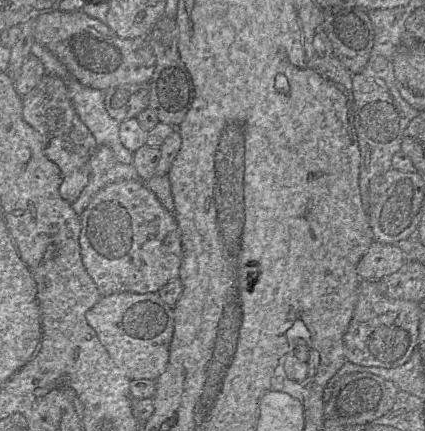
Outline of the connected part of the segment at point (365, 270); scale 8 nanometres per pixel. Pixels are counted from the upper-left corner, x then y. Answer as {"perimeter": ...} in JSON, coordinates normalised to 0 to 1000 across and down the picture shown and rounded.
{"perimeter":[[[878,559],[840,617],[840,636],[849,650],[896,650],[936,629],[953,608],[934,568]]]}

